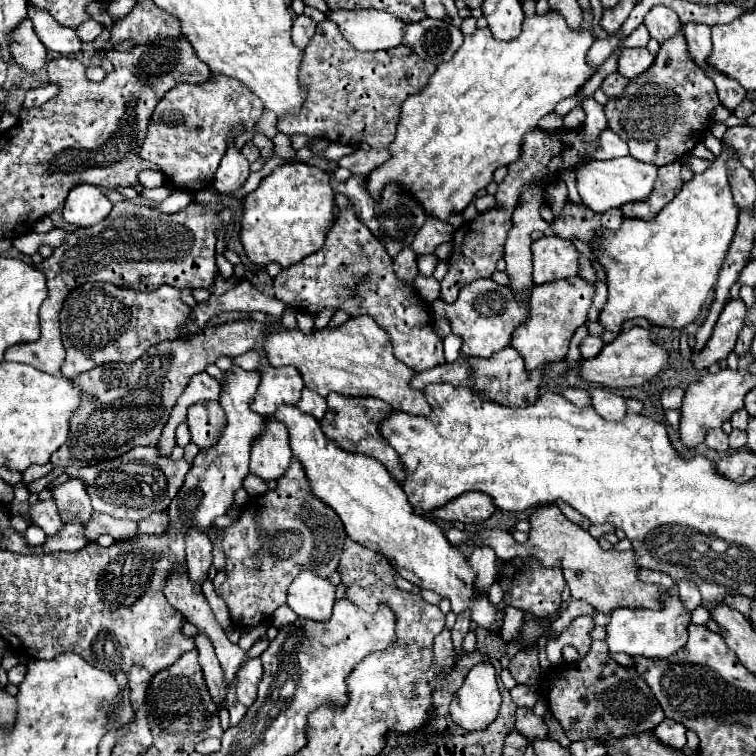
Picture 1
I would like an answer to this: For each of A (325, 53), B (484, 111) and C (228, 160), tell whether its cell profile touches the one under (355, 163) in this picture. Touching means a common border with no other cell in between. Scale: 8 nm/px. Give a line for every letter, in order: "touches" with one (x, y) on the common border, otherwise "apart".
A: touches (378, 149)
B: touches (382, 163)
C: apart

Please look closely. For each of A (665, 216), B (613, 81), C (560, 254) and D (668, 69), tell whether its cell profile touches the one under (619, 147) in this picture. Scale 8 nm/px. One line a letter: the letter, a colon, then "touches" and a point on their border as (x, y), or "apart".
A: apart
B: apart
C: apart
D: touches (620, 138)

